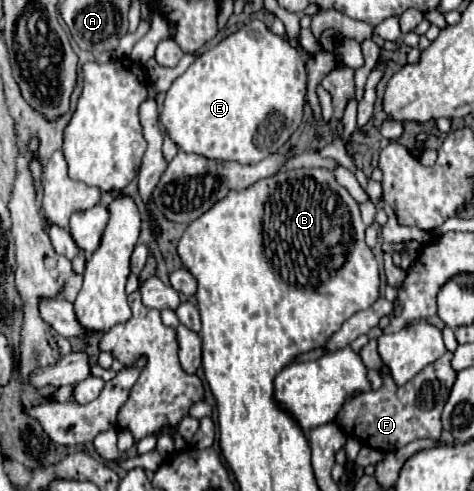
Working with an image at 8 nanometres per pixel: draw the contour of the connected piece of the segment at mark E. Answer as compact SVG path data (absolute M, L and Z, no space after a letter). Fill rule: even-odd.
M258 19L204 51L166 91L160 107L160 127L184 153L196 153L216 161L236 161L242 165L258 163L284 147L298 129L304 111L306 67L300 51L280 35L266 29Z

